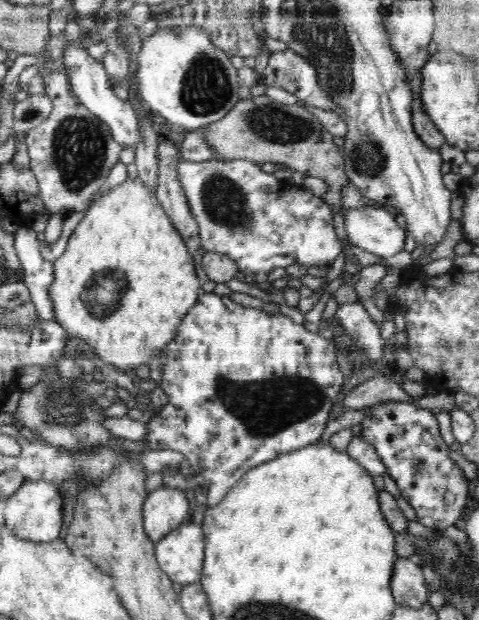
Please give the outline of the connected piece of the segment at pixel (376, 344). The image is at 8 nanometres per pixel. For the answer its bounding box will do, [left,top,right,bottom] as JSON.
[336,302,384,361]

